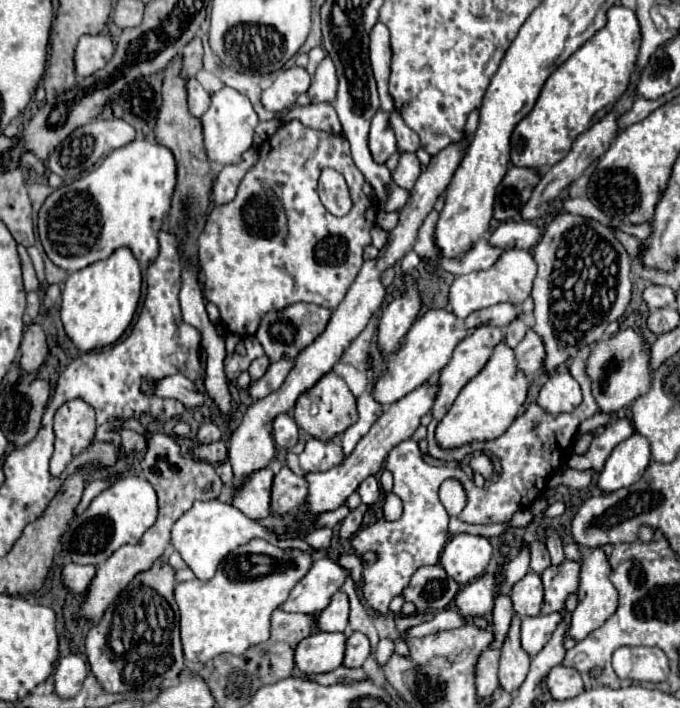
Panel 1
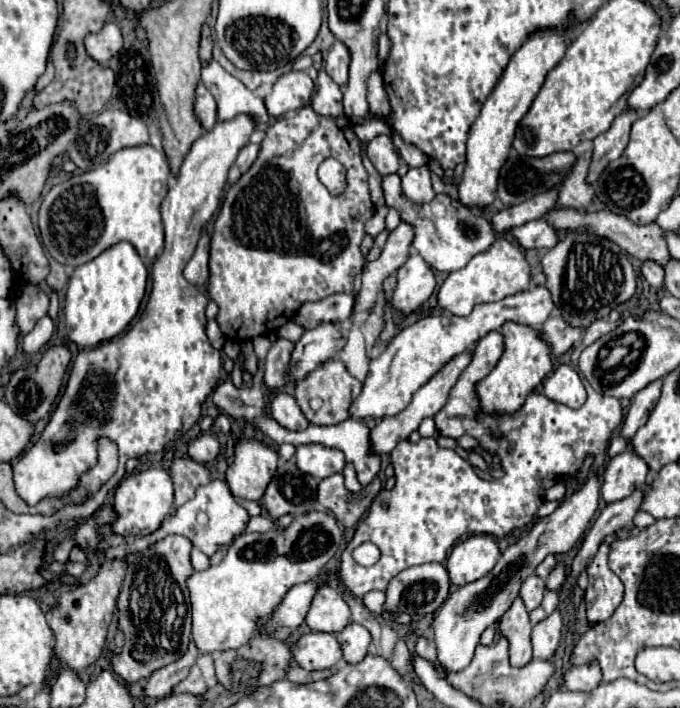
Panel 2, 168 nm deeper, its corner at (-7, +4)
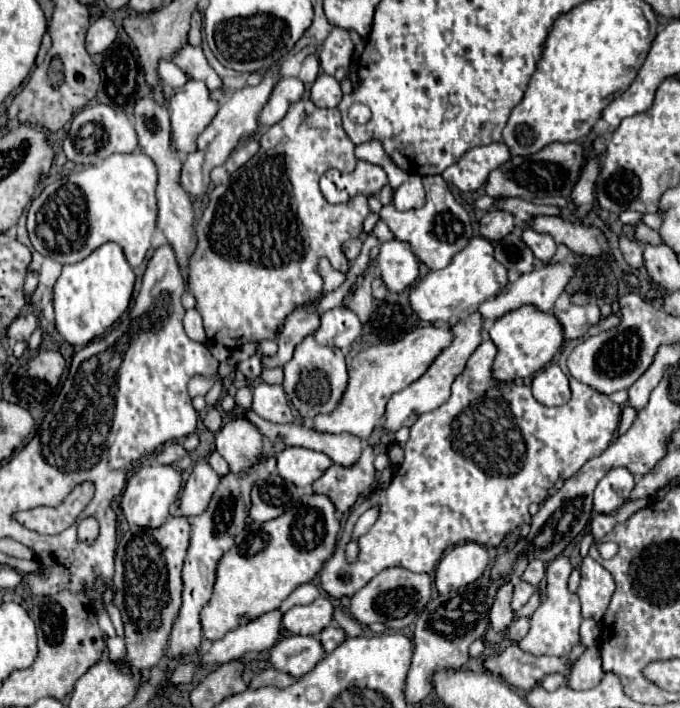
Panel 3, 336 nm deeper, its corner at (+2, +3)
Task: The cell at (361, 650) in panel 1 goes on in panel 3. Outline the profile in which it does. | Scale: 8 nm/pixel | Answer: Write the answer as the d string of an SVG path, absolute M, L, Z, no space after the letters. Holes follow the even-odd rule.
M329 625L327 629L321 631L319 639L321 639L321 645L323 645L325 653L331 653L331 651L335 651L335 649L337 649L345 639L347 639L347 633L345 633L341 627Z

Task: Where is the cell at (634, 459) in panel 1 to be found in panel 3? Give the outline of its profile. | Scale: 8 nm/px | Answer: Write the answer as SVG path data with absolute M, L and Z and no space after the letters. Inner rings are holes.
M615 467L607 473L607 477L603 477L595 489L593 495L593 509L597 513L613 513L617 511L627 495L631 493L635 485L635 479L631 475L629 469L625 467Z

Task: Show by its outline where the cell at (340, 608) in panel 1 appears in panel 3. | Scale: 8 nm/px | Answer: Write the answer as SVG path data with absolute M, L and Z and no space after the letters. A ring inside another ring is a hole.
M319 597L309 605L295 605L283 615L283 627L295 635L319 635L333 621L333 605Z

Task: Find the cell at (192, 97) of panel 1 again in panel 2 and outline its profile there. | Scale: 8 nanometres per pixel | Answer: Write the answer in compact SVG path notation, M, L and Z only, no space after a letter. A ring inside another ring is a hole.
M198 84L196 88L196 96L194 96L194 114L198 118L198 122L202 124L204 130L210 130L218 116L216 116L216 100L210 94L210 90L204 84Z

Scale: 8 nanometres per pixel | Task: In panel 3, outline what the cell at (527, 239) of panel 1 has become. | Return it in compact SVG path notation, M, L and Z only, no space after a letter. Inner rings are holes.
M525 227L525 229L523 229L521 241L523 241L523 243L533 251L533 255L535 255L537 259L541 259L541 261L551 259L551 257L555 255L555 249L557 249L557 245L555 245L555 241L553 241L551 235L547 235L547 233L537 233L537 231L531 229L531 227Z

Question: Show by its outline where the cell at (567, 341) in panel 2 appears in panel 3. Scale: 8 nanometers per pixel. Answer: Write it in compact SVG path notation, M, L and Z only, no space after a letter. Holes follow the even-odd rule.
M589 303L589 305L571 305L565 311L553 311L553 315L557 317L559 325L563 327L563 337L565 341L571 339L579 339L587 333L587 329L595 323L599 323L601 313L597 303Z

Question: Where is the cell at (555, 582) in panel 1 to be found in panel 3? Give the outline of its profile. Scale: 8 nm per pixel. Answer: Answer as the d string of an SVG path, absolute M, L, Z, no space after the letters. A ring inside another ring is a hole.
M519 617L511 627L509 627L509 639L511 641L521 641L529 631L529 617Z

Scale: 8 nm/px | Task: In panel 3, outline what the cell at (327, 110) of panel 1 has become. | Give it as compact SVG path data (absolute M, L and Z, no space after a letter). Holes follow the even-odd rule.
M321 73L315 83L311 85L311 101L317 105L317 107L337 107L339 101L341 101L343 93L341 93L341 87L339 83L335 81L335 77L331 75L325 75Z

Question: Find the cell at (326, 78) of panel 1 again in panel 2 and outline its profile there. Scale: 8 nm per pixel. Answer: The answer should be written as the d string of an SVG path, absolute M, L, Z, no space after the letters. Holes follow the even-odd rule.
M336 40L334 46L330 48L330 52L328 52L326 58L324 58L324 70L328 72L328 76L330 76L336 84L344 86L344 84L348 82L348 66L350 66L348 48L346 48L340 40Z

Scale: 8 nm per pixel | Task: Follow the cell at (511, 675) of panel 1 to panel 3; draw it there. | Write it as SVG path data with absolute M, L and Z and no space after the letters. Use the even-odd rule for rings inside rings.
M507 583L507 587L499 589L497 601L493 603L491 611L489 611L489 619L491 619L491 627L497 633L507 631L507 627L513 623L513 609L511 609L511 595L513 595L513 585Z

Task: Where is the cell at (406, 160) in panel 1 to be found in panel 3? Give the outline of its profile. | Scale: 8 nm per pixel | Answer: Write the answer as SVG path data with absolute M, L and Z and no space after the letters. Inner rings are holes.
M413 173L413 175L409 175L409 179L403 185L399 185L395 189L393 205L399 211L407 211L411 207L421 207L423 205L423 199L425 199L425 189L423 189L421 177Z

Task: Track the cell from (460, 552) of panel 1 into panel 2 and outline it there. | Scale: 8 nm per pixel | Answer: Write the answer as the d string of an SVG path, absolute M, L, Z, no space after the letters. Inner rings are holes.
M486 534L470 536L468 540L456 544L446 562L450 582L454 586L464 586L482 578L494 568L498 554L498 544Z

